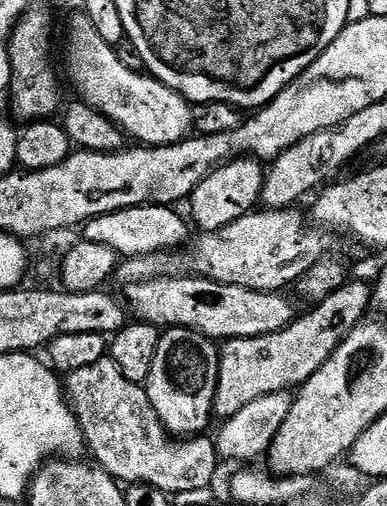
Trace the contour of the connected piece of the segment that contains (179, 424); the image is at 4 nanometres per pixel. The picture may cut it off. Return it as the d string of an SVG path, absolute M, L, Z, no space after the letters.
M169 328L160 335L156 357L145 383L149 402L168 432L176 438L194 438L208 431L215 410L221 348L192 328Z

